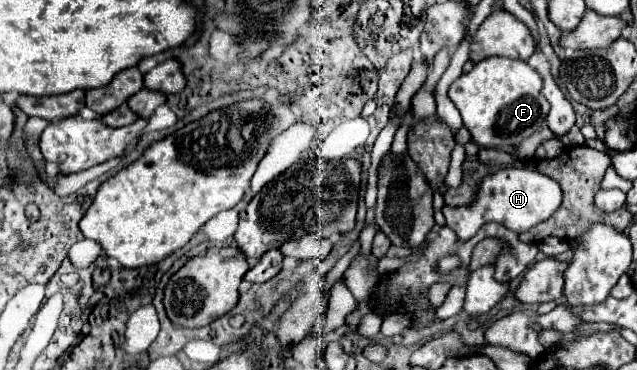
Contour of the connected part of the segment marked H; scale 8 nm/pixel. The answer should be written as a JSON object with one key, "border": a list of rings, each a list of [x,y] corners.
{"border":[[[502,168],[496,174],[486,176],[482,180],[478,196],[468,206],[445,204],[442,213],[448,226],[458,234],[460,240],[470,240],[480,230],[480,226],[488,222],[502,224],[516,234],[530,230],[532,226],[550,218],[560,206],[560,202],[562,202],[562,190],[556,180],[524,168]]]}

